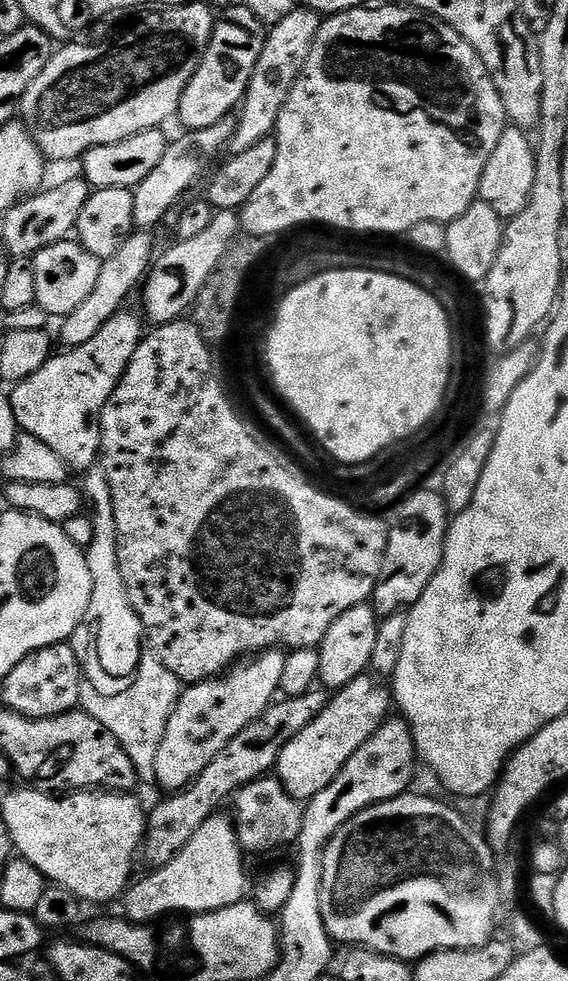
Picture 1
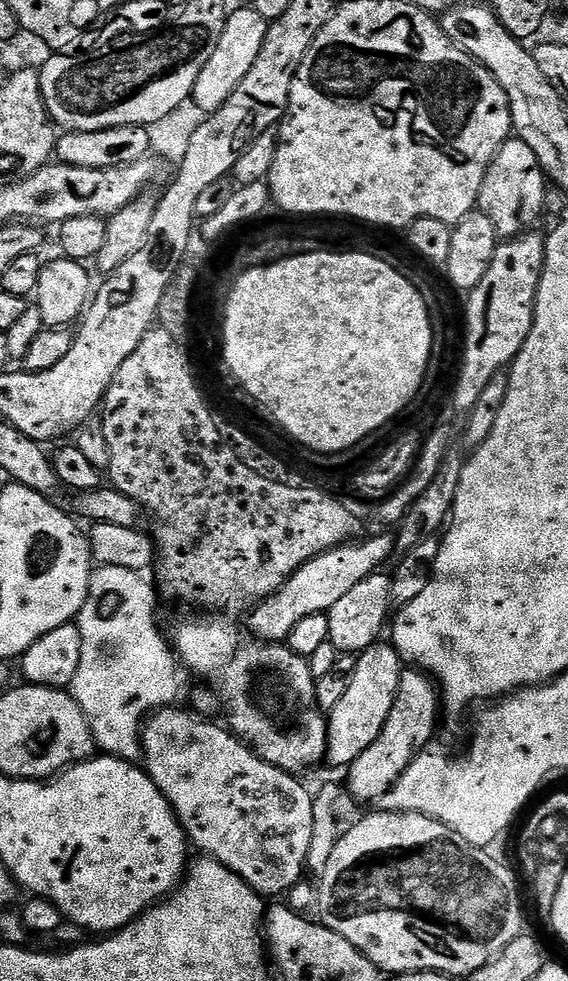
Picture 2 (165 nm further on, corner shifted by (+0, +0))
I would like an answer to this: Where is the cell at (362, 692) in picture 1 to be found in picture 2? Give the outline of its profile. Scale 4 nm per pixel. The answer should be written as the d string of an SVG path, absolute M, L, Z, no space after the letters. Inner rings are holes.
M377 642L370 645L366 651L355 657L356 665L352 668L352 676L347 677L348 689L342 694L338 706L327 713L328 721L328 750L327 763L332 763L340 770L347 769L353 764L382 734L382 726L386 726L386 717L390 714L390 706L394 706L394 694L398 694L398 678L402 671L402 661L396 649L388 642Z

